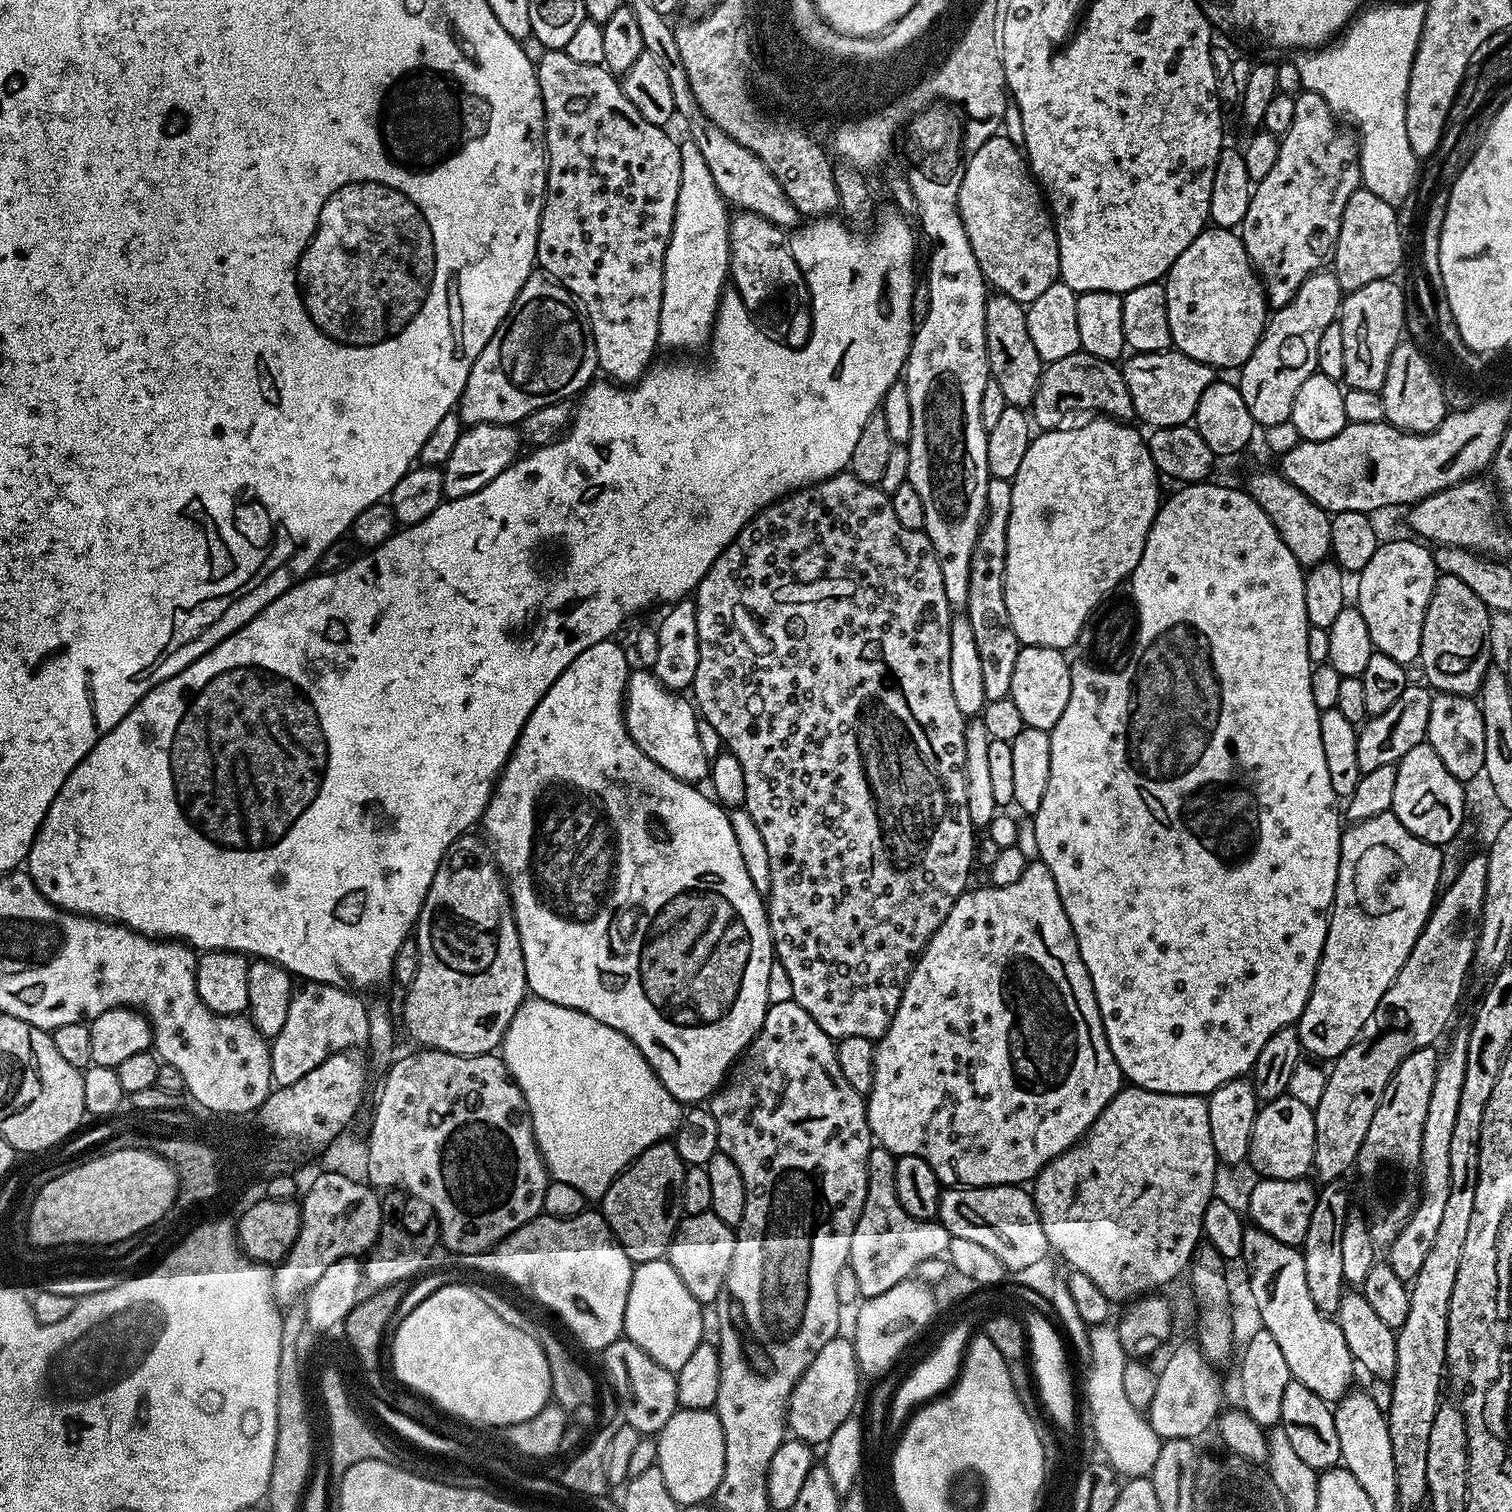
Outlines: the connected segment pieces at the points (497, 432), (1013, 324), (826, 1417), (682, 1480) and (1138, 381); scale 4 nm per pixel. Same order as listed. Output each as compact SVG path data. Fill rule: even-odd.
M473 424L465 427L449 460L442 466L445 497L457 500L482 490L486 482L494 482L494 478L498 478L498 474L502 474L502 470L509 468L521 455L520 444L519 427L510 424Z
M1002 292L989 295L986 302L986 354L988 355L988 371L991 379L1002 390L1008 405L1013 408L1024 408L1031 405L1034 390L1038 390L1042 361L1038 350L1034 350L1034 342L1030 339L1030 330L1026 330L1025 305Z
M837 1334L833 1340L826 1342L826 1346L822 1346L822 1350L816 1355L814 1362L810 1362L788 1399L788 1428L791 1435L813 1446L823 1445L830 1438L830 1434L834 1434L834 1430L838 1430L838 1426L842 1426L842 1422L846 1422L846 1418L853 1415L855 1408L852 1407L856 1404L860 1383L862 1377L860 1369L856 1367L856 1348L847 1335L844 1337L844 1334Z
M680 1408L670 1422L662 1426L655 1441L656 1467L662 1470L670 1498L681 1506L711 1501L718 1490L718 1482L722 1482L722 1470L726 1466L726 1438L722 1438L722 1422L718 1422L715 1411L711 1408Z
M1175 350L1129 355L1123 361L1122 371L1130 390L1135 419L1145 420L1152 430L1188 424L1196 415L1198 398L1202 398L1206 388L1214 382L1214 369L1210 365Z

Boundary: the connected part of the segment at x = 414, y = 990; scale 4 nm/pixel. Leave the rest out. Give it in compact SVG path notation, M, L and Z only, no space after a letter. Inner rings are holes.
M465 834L448 849L448 853L442 858L438 870L434 874L434 882L430 882L426 898L422 902L422 910L416 919L414 939L418 946L417 970L412 984L406 988L404 996L404 1028L408 1036L413 1040L413 1045L421 1049L436 1048L439 1052L449 1052L459 1056L487 1056L495 1053L504 1043L504 1035L514 1018L514 1014L520 1009L526 997L529 995L528 979L526 978L526 962L522 958L522 942L518 938L518 926L512 913L512 898L508 895L508 885L500 869L496 867L495 859L483 839L475 840L472 834Z

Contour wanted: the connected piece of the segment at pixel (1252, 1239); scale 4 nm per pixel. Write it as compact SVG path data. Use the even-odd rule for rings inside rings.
M1255 1226L1245 1227L1242 1246L1243 1263L1248 1263L1248 1288L1260 1315L1259 1323L1274 1334L1292 1378L1302 1382L1302 1386L1310 1386L1318 1398L1339 1402L1349 1391L1354 1361L1337 1321L1321 1314L1310 1298L1303 1251L1270 1238L1270 1234Z

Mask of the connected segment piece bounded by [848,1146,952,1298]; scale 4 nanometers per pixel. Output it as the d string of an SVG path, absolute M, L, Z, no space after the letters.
M873 1146L870 1150L866 1202L854 1226L848 1255L848 1264L856 1271L856 1288L864 1298L886 1294L890 1286L898 1286L898 1282L909 1279L922 1262L943 1257L952 1240L944 1224L936 1220L919 1220L906 1214L902 1202L898 1202L897 1159L894 1153L885 1148Z

